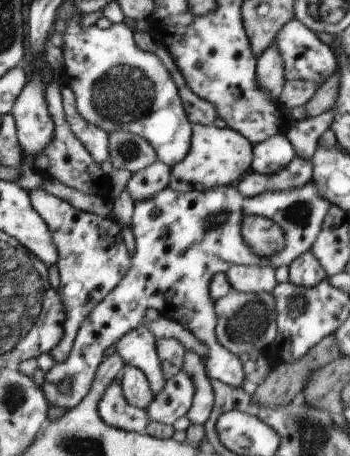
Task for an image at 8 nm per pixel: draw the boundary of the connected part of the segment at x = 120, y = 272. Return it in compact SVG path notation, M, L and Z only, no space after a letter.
M34 189L29 192L33 208L49 224L53 232L53 240L59 253L57 268L59 270L60 284L57 289L61 295L62 305L65 309L66 321L64 322L64 333L62 341L49 353L56 363L64 363L71 354L75 339L80 331L82 322L89 317L92 310L112 292L114 288L126 277L130 271L133 256L126 245L126 237L123 234L121 225L111 217L102 217L98 214L77 210L72 204L61 200L58 196L49 194L44 189Z

